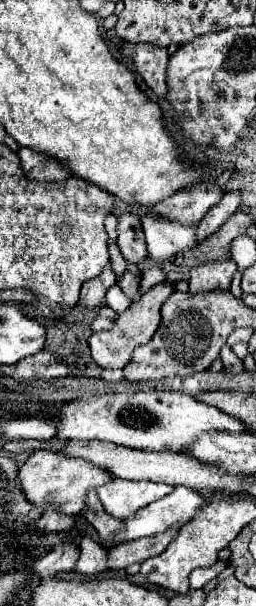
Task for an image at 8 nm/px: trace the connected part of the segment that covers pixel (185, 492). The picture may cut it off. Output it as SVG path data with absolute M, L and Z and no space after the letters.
M177 486L169 496L155 500L153 504L141 508L135 516L127 518L125 530L115 538L115 542L103 542L103 546L111 548L125 540L155 536L167 532L173 526L183 526L193 520L197 510L205 504L207 502L199 492L187 486Z

